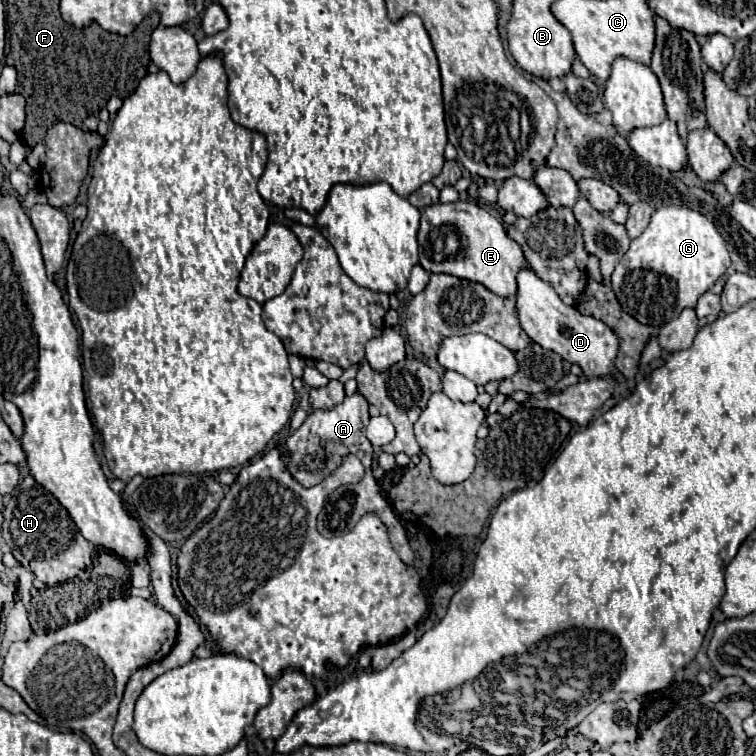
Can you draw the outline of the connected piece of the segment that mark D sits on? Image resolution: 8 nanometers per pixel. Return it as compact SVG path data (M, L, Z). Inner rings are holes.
M524 268L518 274L518 294L516 294L516 310L524 332L542 348L560 354L570 364L578 364L586 378L598 376L616 376L618 370L614 366L618 354L618 336L610 326L594 316L584 316L574 306L566 306L554 288L540 280L532 270Z

